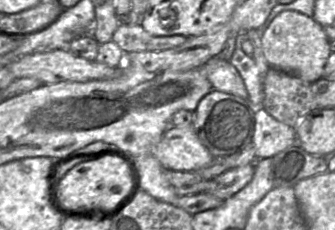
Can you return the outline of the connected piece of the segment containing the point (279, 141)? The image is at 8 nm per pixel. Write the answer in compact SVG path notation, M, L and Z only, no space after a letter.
M256 107L254 117L252 143L257 159L273 158L279 152L296 144L295 127L276 120L263 107Z

